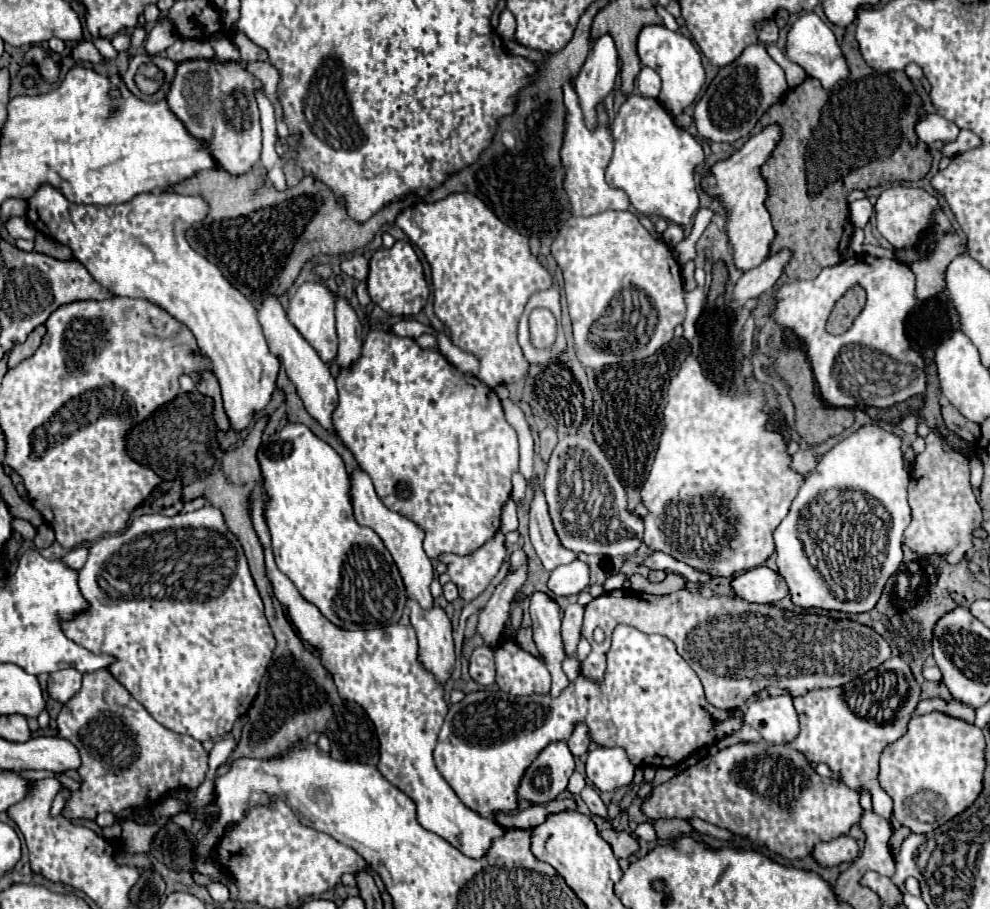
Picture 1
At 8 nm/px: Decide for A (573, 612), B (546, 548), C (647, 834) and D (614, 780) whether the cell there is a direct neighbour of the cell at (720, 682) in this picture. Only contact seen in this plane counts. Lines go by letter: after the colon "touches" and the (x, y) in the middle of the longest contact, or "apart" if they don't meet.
A: touches (583, 620)
B: apart
C: apart
D: apart

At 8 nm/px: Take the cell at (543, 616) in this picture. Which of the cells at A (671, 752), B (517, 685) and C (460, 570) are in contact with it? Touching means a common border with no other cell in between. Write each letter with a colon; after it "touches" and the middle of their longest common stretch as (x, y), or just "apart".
A: touches (560, 692)
B: touches (548, 671)
C: apart

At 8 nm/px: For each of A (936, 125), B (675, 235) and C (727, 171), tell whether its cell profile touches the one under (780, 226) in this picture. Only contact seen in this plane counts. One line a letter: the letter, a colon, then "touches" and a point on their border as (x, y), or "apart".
A: touches (916, 134)
B: apart
C: touches (766, 184)

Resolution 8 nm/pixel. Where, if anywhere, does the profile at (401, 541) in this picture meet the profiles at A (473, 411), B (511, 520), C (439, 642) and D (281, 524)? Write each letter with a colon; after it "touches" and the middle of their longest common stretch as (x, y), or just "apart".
A: touches (398, 513)
B: apart
C: touches (419, 603)
D: touches (378, 535)

